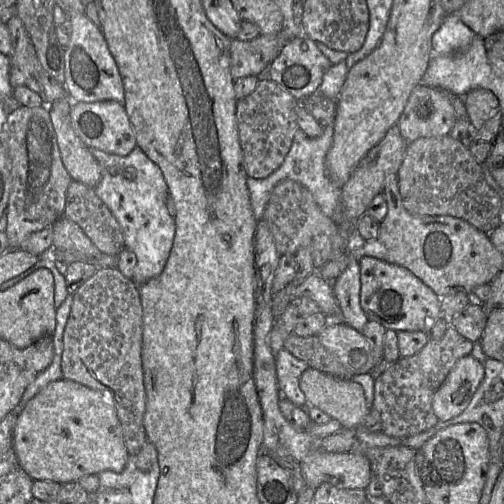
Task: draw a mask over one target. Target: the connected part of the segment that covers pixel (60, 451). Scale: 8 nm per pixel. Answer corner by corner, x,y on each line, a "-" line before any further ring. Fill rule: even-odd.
64,377
50,382
24,407
18,409
13,448
20,466
33,480
55,481
60,484
78,481
85,475
99,474
106,470
122,472
130,456
111,401
102,392

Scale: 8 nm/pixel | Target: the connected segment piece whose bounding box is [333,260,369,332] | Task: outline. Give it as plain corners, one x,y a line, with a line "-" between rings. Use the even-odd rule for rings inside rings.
352,260
333,282
343,322
361,332
369,320
360,305
361,282
358,261

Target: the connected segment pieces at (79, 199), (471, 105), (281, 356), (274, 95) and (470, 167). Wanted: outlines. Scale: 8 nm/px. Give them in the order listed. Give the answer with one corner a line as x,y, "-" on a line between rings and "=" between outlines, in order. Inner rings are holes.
72,180
66,191
63,216
79,225
103,254
118,256
125,248
119,223
93,188
=
475,89
463,97
465,109
475,131
500,110
498,98
486,89
=
287,337
283,338
282,347
276,353
278,384
283,397
297,406
307,407
306,397
300,388
300,377
309,366
284,348
284,341
=
267,77
259,79
256,89
237,101
236,120
239,140
248,177
262,179
276,170
284,160
298,130
296,100
=
449,134
441,137
419,138
408,143
403,162
397,172
398,188
404,208
412,215
449,215
465,220
477,230
489,234
500,224
501,194
485,179
482,164
479,164
463,142

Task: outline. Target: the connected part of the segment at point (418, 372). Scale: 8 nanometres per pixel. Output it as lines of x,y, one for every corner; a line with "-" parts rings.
451,324
439,340
427,344
410,357
390,363
379,376
374,376
372,409
380,414
381,431
394,438
407,438
434,427
439,421
432,409
434,393
442,385
455,362
471,353
474,343
461,336

